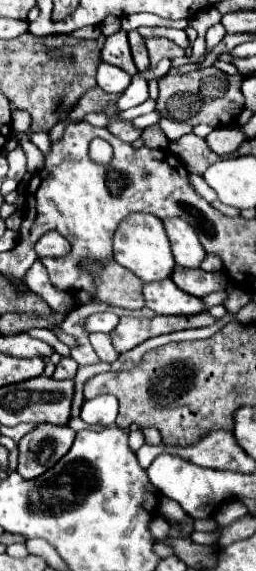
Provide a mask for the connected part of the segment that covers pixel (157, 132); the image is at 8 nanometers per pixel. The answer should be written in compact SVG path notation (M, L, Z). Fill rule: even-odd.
M153 125L153 127L147 127L145 131L143 131L143 141L145 141L145 145L147 147L151 147L151 149L167 149L167 137L161 133L161 129L159 129L159 125Z

